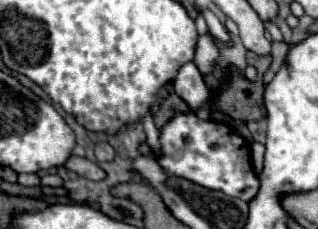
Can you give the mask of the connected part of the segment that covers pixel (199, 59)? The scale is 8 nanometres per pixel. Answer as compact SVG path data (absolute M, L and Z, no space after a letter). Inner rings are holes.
M209 33L199 35L199 41L197 41L197 53L195 53L193 63L197 65L197 69L201 71L201 75L211 75L211 73L213 73L219 55L221 55L221 53L219 53L219 47L215 45L213 37L211 37Z

